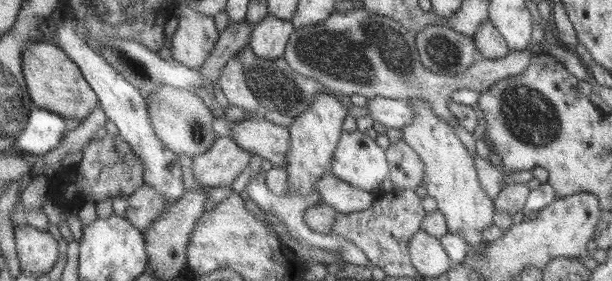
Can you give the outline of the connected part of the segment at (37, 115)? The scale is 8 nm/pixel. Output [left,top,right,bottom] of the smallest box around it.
[17,108,65,155]

